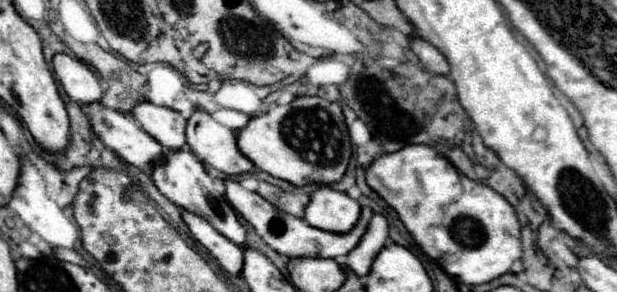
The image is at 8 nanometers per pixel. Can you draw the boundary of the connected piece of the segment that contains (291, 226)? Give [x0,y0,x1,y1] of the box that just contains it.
[225,179,373,257]

